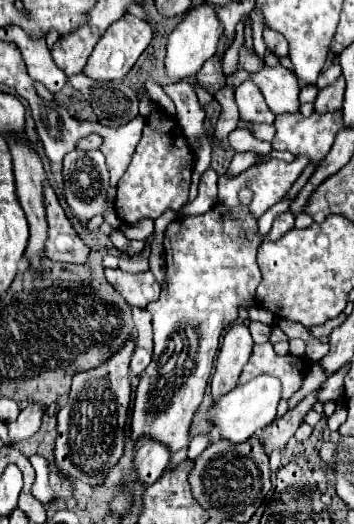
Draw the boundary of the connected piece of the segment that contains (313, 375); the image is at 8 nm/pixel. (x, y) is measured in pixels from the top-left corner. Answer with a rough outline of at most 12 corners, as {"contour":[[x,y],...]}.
{"contour":[[313,365],[301,389],[289,398],[294,408],[307,394],[320,388],[326,379],[323,369]]}

